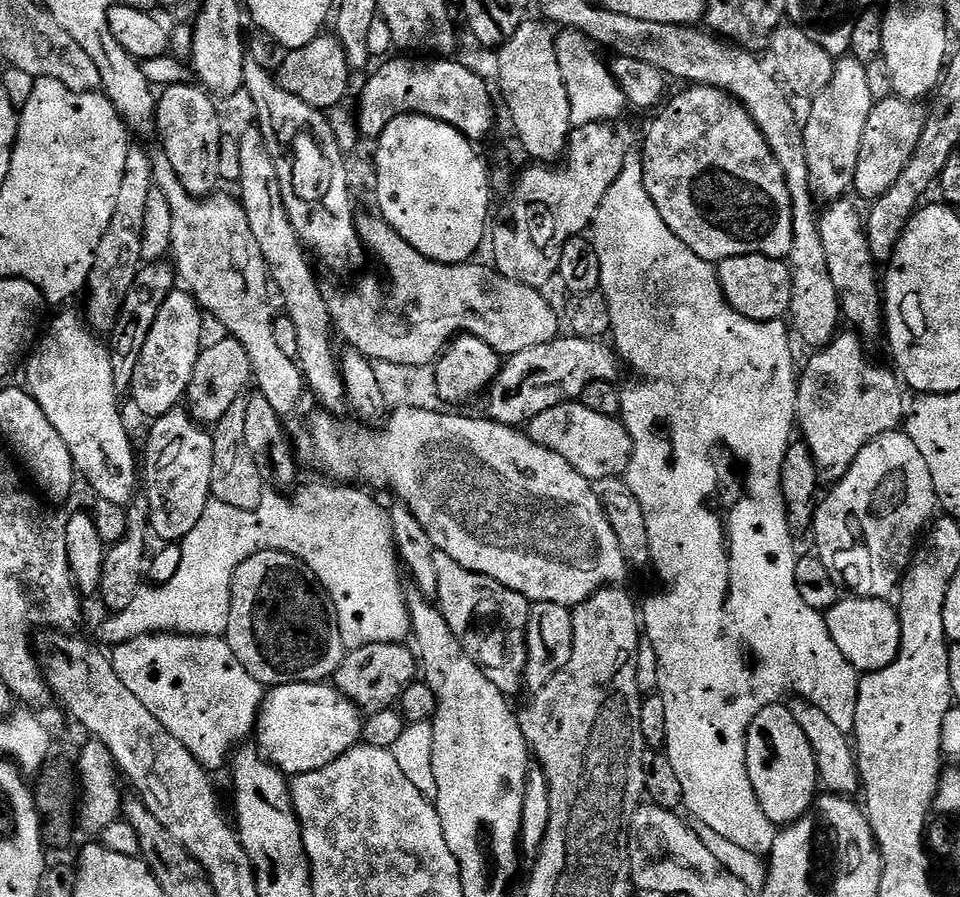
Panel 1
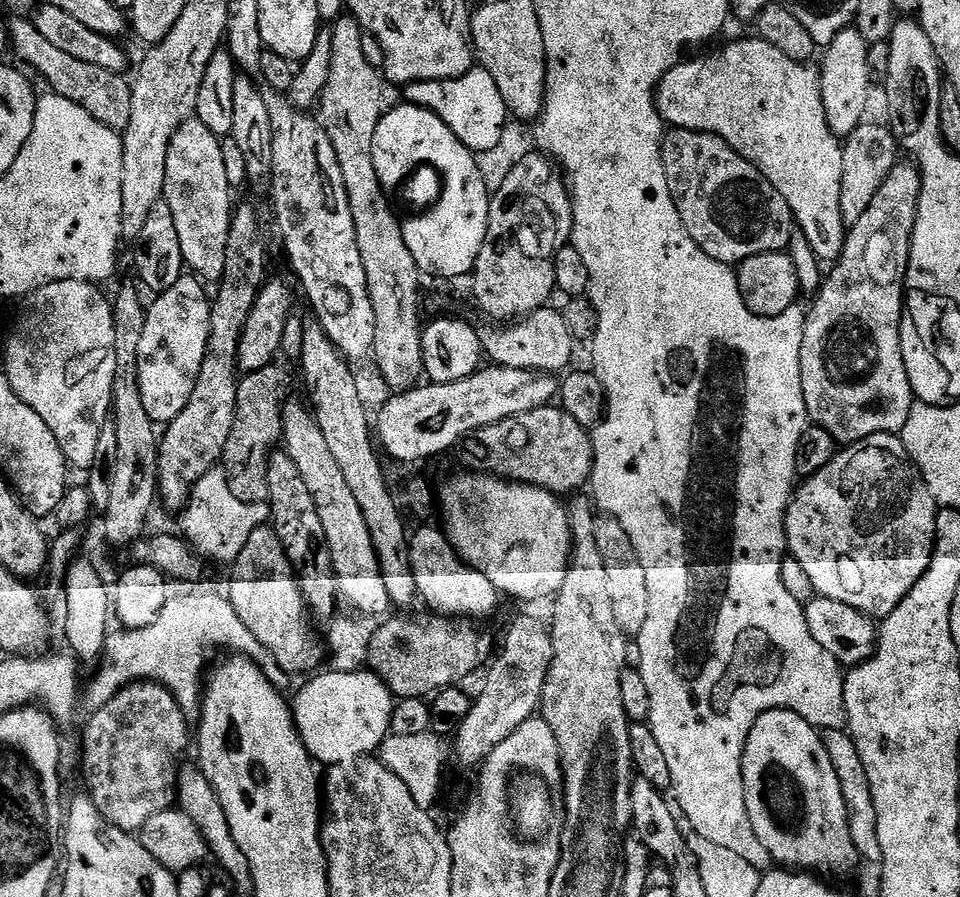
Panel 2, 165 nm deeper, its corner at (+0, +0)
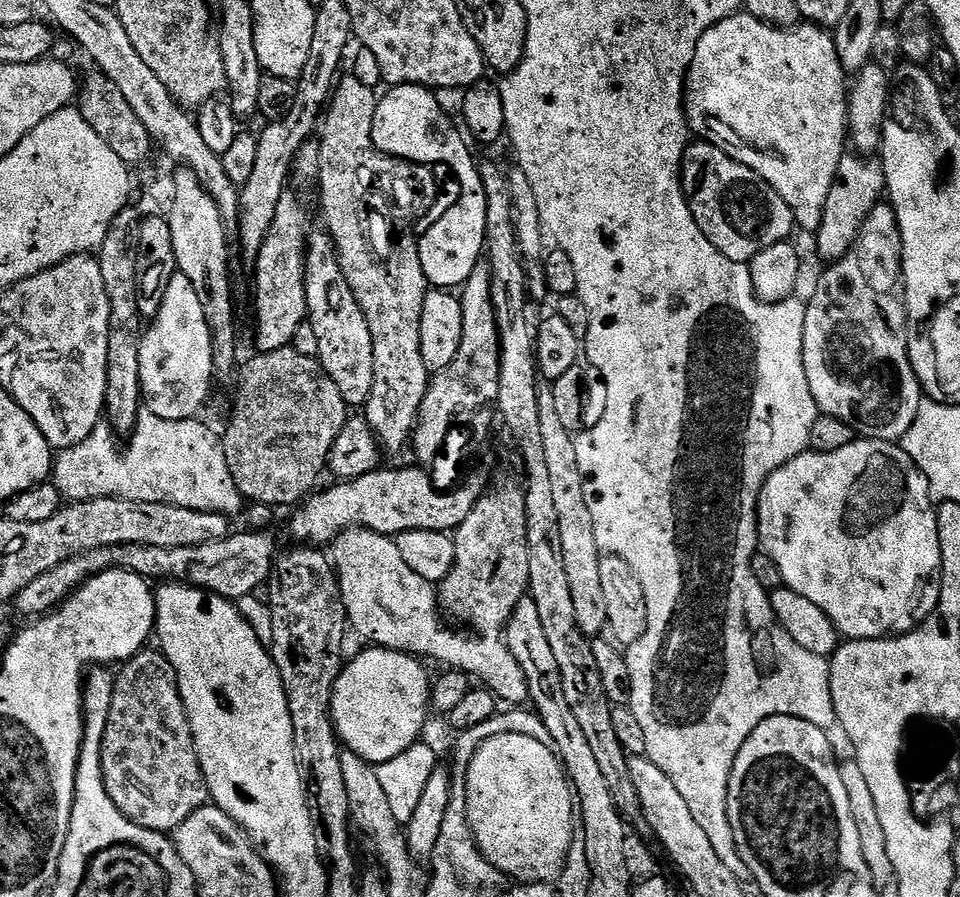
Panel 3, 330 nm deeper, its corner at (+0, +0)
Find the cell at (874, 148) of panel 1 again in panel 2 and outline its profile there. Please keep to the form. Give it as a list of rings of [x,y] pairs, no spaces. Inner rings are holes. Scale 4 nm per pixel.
[[[863,122],[858,125],[843,141],[844,157],[842,158],[842,218],[845,225],[851,226],[866,214],[870,202],[874,202],[874,194],[886,182],[890,170],[898,163],[902,149],[898,137],[892,133],[891,127]]]

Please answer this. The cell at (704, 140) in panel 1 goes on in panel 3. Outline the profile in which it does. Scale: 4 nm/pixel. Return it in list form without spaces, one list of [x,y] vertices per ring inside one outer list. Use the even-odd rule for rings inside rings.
[[[703,142],[689,143],[684,152],[684,162],[680,170],[680,182],[684,186],[684,196],[690,206],[690,214],[694,214],[694,222],[698,222],[698,230],[710,238],[713,246],[726,258],[739,264],[748,264],[766,246],[783,244],[794,232],[794,221],[790,206],[778,198],[778,194],[754,170],[742,166],[742,162],[734,162],[718,146]]]

